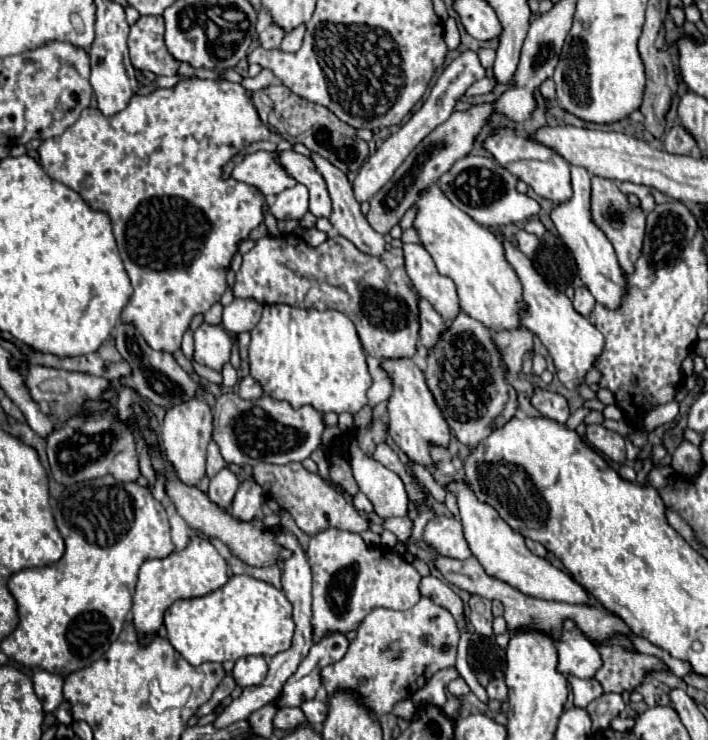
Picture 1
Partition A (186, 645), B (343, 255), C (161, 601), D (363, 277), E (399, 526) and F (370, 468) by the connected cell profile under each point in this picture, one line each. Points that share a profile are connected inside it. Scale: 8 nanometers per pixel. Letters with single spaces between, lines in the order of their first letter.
A
B D
C
E
F

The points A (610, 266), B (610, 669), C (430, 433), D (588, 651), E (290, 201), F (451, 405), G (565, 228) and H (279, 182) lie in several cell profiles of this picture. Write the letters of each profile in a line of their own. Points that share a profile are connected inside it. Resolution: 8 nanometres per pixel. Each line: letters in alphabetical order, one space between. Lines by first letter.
A G
B
C
D
E
F
H

